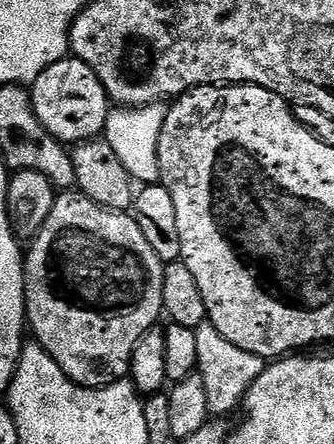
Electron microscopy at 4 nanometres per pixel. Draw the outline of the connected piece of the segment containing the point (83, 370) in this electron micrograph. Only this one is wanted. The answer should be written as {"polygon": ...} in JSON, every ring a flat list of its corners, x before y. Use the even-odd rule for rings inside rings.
{"polygon":[[65,191,54,200,51,215,47,215,47,223,43,223,43,227,38,231,37,236,32,238,30,245,33,246,30,249,28,246,23,257,25,262,25,316,32,336,33,333,37,336,34,337,36,344,42,345,47,355,51,355,51,359,55,359,55,363,59,363,61,370,77,385,88,389,102,389,116,381,126,380,129,377,129,364,139,339,143,339,145,332,158,324,157,320,160,317,162,319,164,310,163,285,166,262,161,261,159,255,155,255,151,243,147,243,147,235,143,235,136,216,125,211,105,209,80,191]]}

